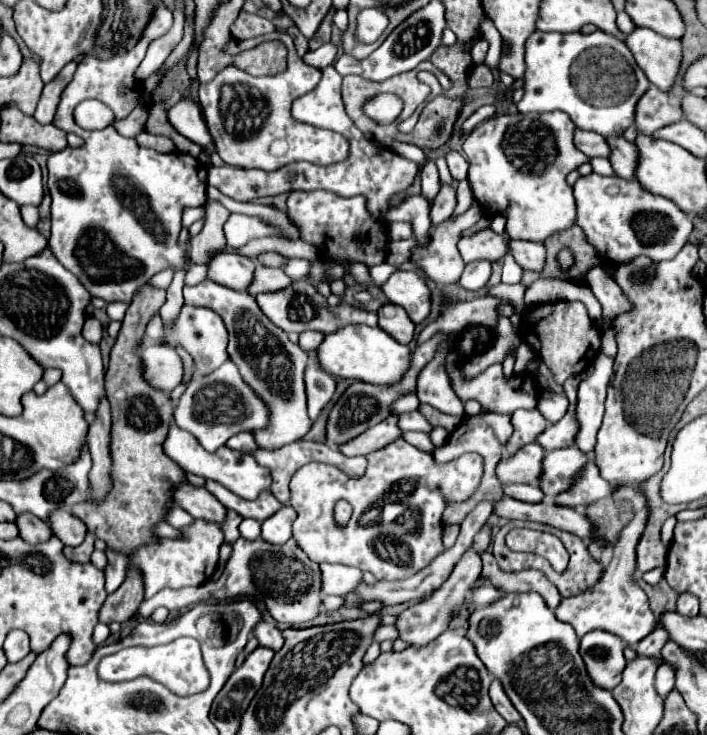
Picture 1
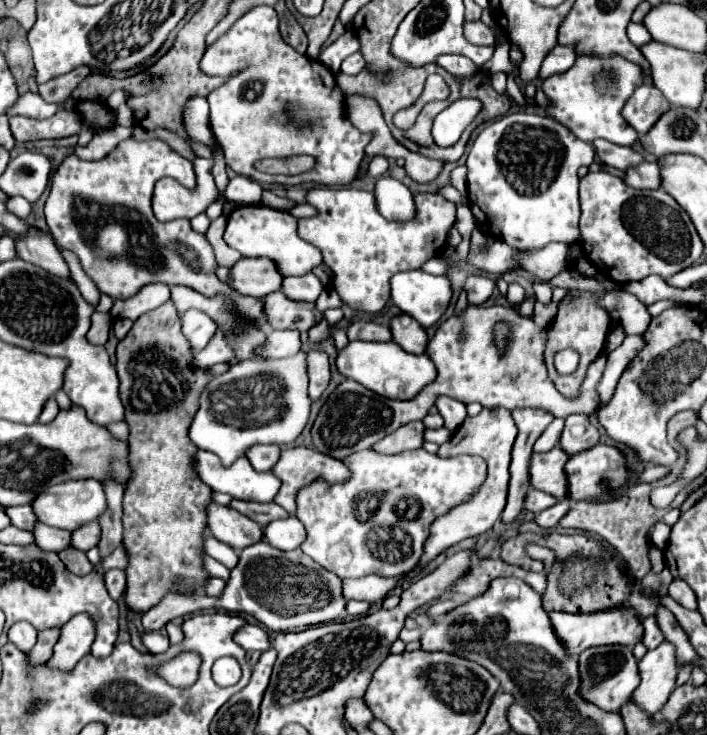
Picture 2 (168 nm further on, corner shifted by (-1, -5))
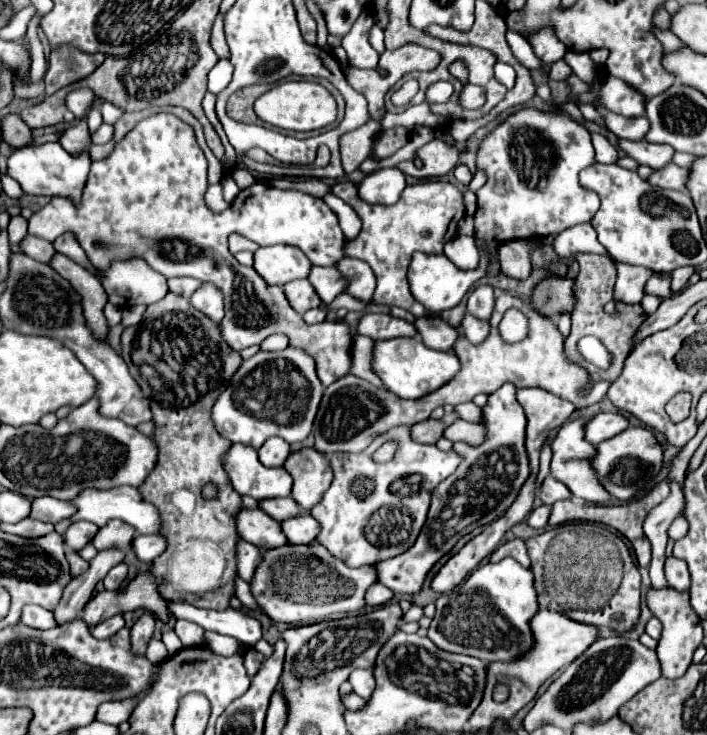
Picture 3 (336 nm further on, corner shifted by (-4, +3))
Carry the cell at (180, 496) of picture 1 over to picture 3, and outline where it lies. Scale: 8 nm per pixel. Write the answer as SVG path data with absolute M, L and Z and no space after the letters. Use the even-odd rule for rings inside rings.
M242 508L236 518L236 532L242 540L246 540L258 548L266 548L266 550L278 548L288 542L280 530L280 524L274 522L260 508L256 508L256 510Z

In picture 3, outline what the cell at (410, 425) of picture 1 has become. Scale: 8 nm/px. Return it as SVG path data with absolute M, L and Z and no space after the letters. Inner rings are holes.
M456 420L454 424L450 424L450 428L446 428L444 436L452 442L464 440L464 442L476 446L484 438L484 426L482 424L470 424L470 422L464 422L464 420Z

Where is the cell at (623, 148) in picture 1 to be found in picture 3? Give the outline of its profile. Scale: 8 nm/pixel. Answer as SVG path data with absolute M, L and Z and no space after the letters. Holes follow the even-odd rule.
M670 162L666 168L654 170L648 182L652 186L660 186L668 190L686 190L686 178L688 178L688 168L680 168Z

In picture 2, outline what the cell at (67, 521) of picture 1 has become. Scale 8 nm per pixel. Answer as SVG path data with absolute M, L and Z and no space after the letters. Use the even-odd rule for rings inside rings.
M95 522L95 524L87 524L79 530L75 530L71 544L73 544L73 548L87 552L87 550L91 550L93 546L99 544L99 538L101 538L101 526Z

